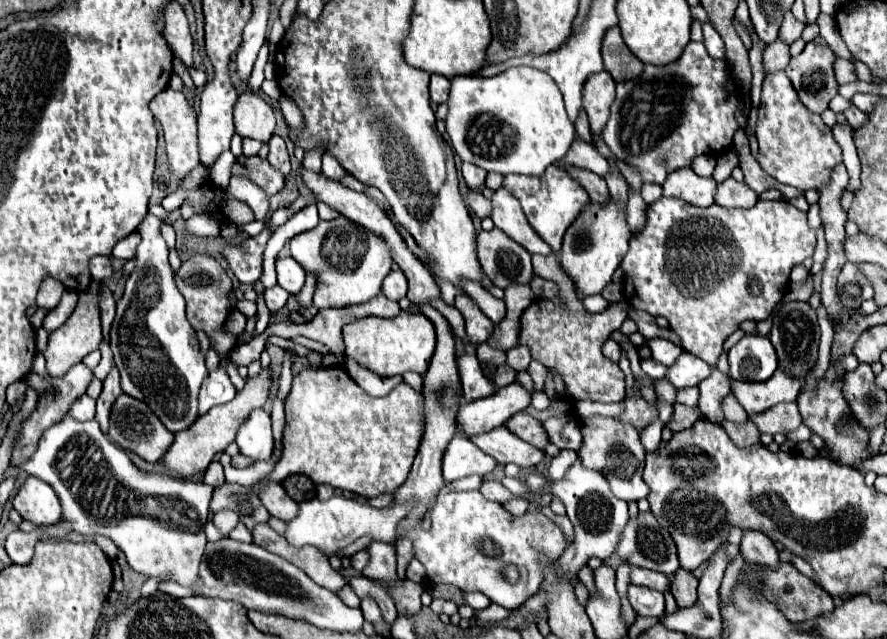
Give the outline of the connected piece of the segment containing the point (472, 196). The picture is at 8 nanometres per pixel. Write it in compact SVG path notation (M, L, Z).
M470 191L465 202L479 218L487 218L491 212L491 202L487 198L483 198L483 194L475 194L475 192Z

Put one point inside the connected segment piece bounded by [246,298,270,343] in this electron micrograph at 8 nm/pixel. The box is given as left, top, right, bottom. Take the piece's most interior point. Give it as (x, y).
(262, 323)

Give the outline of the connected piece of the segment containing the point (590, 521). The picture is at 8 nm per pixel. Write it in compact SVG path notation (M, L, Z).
M577 460L569 468L567 480L551 482L549 492L563 500L567 508L567 516L575 528L575 544L569 544L569 548L559 556L559 568L563 570L563 578L575 580L579 570L583 568L583 564L587 564L591 556L599 556L601 560L605 560L615 552L619 544L619 534L623 532L623 526L629 520L627 502L615 498L603 474L599 474L597 470L585 470L581 466L581 460Z

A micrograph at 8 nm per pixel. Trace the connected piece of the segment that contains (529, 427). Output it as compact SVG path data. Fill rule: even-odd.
M519 412L515 416L511 416L507 422L505 422L507 430L511 430L515 436L519 436L521 440L529 442L531 446L535 448L545 448L545 444L549 442L547 440L547 432L545 428L541 426L539 420L535 420L533 416L525 414L525 412Z

